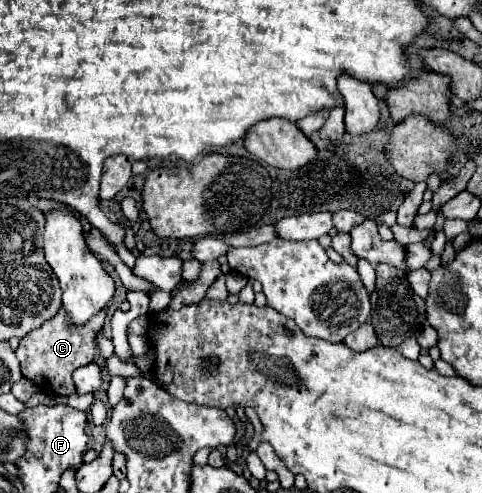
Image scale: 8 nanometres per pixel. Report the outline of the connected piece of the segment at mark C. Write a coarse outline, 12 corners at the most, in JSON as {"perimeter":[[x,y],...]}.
{"perimeter":[[64,308],[20,340],[22,376],[74,394],[72,372],[96,356],[106,310],[70,326]]}

